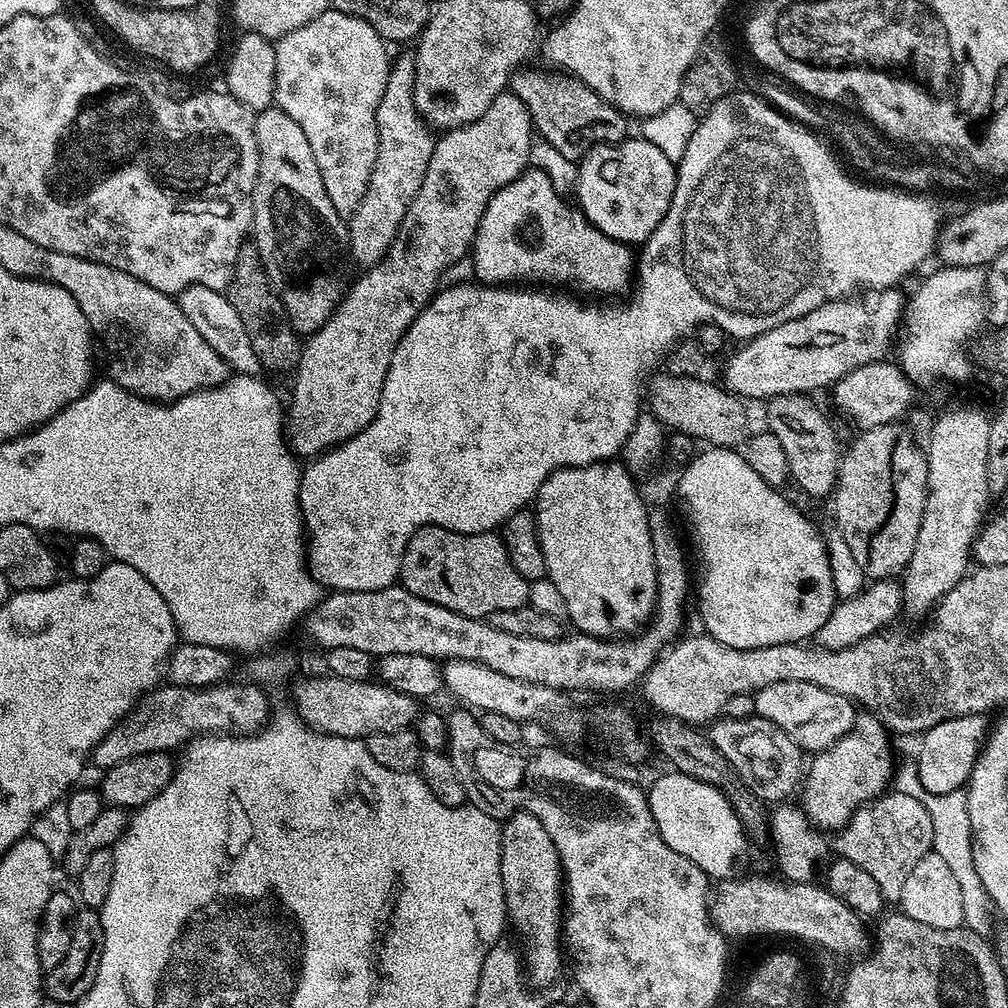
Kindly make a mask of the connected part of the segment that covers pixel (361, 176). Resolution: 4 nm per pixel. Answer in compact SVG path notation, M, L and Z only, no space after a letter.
M329 10L318 14L306 26L290 30L290 34L275 41L276 99L275 107L282 109L306 134L314 149L314 162L322 174L322 186L334 202L334 210L345 218L351 218L366 194L370 174L374 170L374 158L378 158L378 102L382 102L382 90L386 90L386 78L390 67L389 45L380 37L378 30L357 16Z

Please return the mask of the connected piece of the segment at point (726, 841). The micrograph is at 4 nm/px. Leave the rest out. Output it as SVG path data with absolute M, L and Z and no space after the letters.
M668 770L665 776L647 785L646 795L658 834L662 834L670 850L678 850L682 858L690 858L694 866L701 868L716 882L739 877L745 871L744 855L750 848L750 841L744 835L738 814L719 788L684 773Z

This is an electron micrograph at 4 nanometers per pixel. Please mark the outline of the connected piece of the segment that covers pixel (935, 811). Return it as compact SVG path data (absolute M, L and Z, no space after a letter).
M915 759L899 761L894 772L895 791L910 794L910 798L918 798L922 806L926 806L926 814L930 814L930 826L934 826L932 835L932 851L943 858L946 866L954 874L958 886L962 886L962 918L963 927L969 928L974 934L985 938L991 937L993 907L988 897L986 886L982 886L982 878L978 878L978 870L974 870L974 850L972 849L972 831L970 830L970 810L968 794L963 787L949 793L931 793L926 790L919 778L919 766Z

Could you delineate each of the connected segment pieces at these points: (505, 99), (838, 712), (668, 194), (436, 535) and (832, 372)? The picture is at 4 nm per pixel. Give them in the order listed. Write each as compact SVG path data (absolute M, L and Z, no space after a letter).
M506 90L498 98L494 98L494 102L490 102L486 114L482 114L482 118L478 118L474 122L462 125L461 128L450 128L443 133L444 137L436 140L434 150L430 154L430 166L426 166L426 178L422 178L422 186L418 186L418 194L414 194L414 202L410 202L410 206L406 210L406 218L402 218L402 226L398 230L398 234L394 238L394 242L389 246L388 253L380 259L379 264L372 265L356 280L356 285L349 287L344 293L344 299L340 305L332 311L331 318L317 332L311 333L303 341L300 350L300 361L295 366L294 377L296 381L292 384L292 416L286 420L286 439L288 447L297 457L315 458L328 451L329 448L342 444L351 436L357 436L366 425L372 423L372 419L376 416L378 410L378 402L382 398L382 386L386 382L386 370L390 370L390 358L394 354L394 350L398 346L398 342L406 334L406 330L414 322L414 318L418 318L418 314L426 307L428 301L432 299L437 291L440 283L440 275L444 270L458 262L460 259L467 257L473 238L476 236L476 230L480 225L482 214L486 210L486 206L490 202L490 198L502 186L506 186L510 182L514 182L529 167L528 155L532 152L532 136L534 140L534 129L532 119L526 110L526 106L519 98L513 96L511 91Z
M774 682L755 694L755 715L780 727L805 753L825 752L848 731L858 715L853 701L810 682Z
M625 138L617 144L596 144L578 161L576 196L584 217L602 234L629 246L643 245L666 218L676 189L677 165L654 142Z
M433 524L418 529L402 554L399 583L410 594L426 602L446 606L446 610L466 614L475 620L487 618L494 614L494 610L514 610L528 604L529 581L524 580L522 574L518 574L518 570L514 570L514 562L510 562L510 554L506 554L503 539L496 532L462 534Z
M896 286L869 287L859 294L849 294L839 300L826 302L818 306L818 310L810 310L810 314L802 318L782 322L782 326L774 326L774 330L766 330L753 336L751 340L741 343L740 349L729 358L728 365L724 368L723 387L748 402L751 400L767 402L774 396L816 394L819 388L831 389L832 385L840 381L843 376L850 374L850 370L858 370L870 362L883 360L889 355L888 347L891 344L893 347L897 339L906 307L906 296L903 296L900 290Z

